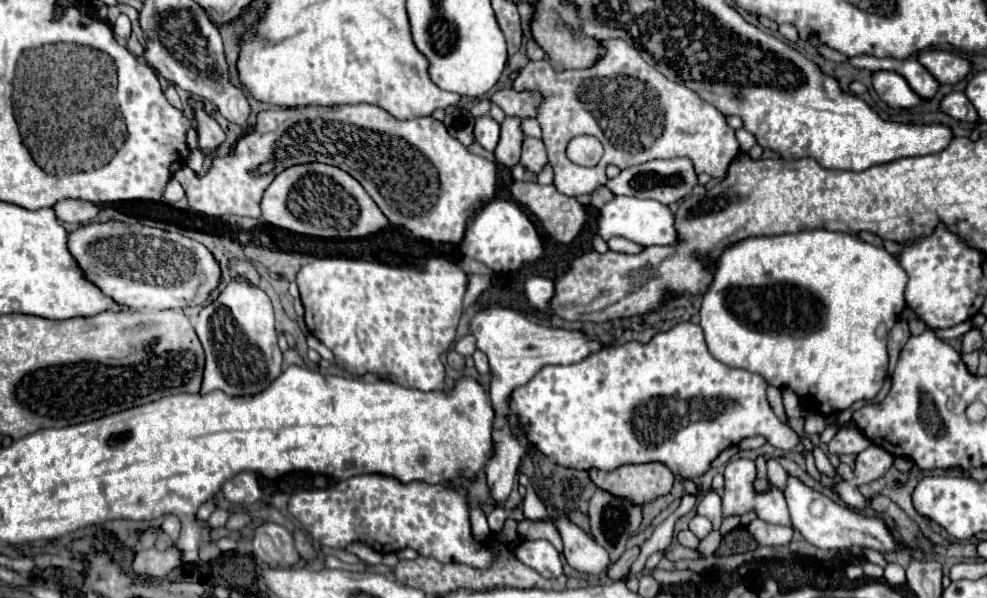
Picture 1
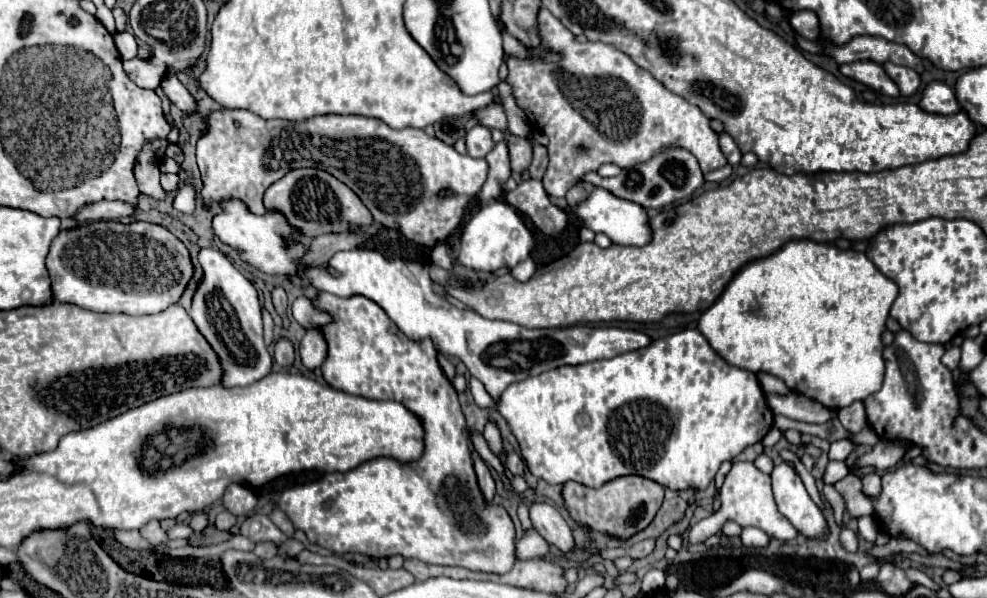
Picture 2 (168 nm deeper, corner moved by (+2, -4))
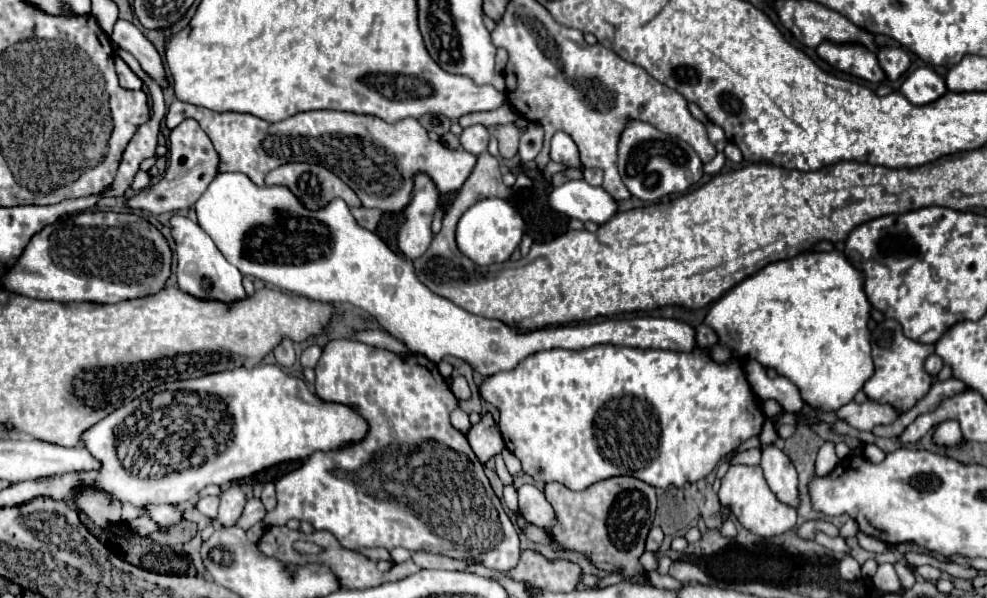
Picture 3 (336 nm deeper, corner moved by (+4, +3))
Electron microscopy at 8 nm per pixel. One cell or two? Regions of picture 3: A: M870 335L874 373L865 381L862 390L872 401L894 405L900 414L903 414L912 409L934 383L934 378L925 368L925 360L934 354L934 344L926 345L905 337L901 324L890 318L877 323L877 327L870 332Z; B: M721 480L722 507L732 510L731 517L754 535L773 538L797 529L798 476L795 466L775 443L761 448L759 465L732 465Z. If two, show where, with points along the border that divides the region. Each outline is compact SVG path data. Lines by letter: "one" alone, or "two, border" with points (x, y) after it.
A: one
B: two, border (759, 464), (768, 488), (783, 502), (795, 508)

